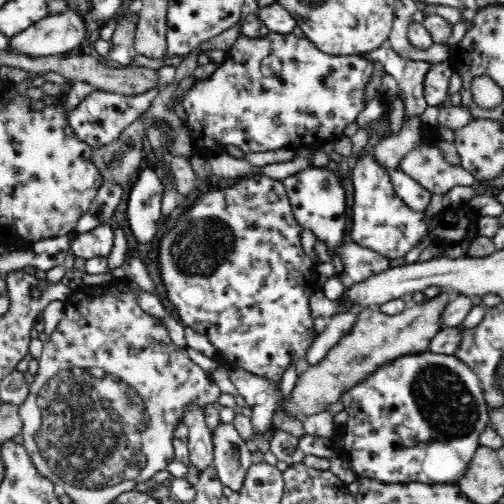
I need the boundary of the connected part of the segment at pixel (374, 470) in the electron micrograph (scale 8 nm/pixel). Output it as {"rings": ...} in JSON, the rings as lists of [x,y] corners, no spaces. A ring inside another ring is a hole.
{"rings":[[[428,350],[419,353],[406,354],[406,356],[402,356],[402,358],[396,358],[396,360],[388,362],[388,364],[384,364],[382,368],[374,370],[368,378],[364,379],[362,384],[358,384],[358,386],[354,386],[354,388],[346,390],[346,392],[342,394],[341,402],[342,407],[344,407],[344,411],[348,414],[348,420],[346,420],[346,424],[344,424],[343,428],[339,430],[336,437],[330,442],[334,453],[342,456],[342,458],[346,458],[346,460],[350,462],[350,466],[352,466],[352,471],[358,477],[379,480],[380,482],[388,484],[408,484],[411,482],[421,482],[422,484],[452,484],[457,482],[457,480],[460,480],[460,478],[466,474],[466,470],[468,470],[468,466],[470,466],[470,460],[472,460],[474,452],[476,452],[479,447],[480,436],[489,424],[490,409],[486,403],[486,398],[481,386],[481,380],[478,379],[477,374],[475,374],[473,370],[465,364],[465,362],[460,361],[454,355],[434,353]],[[400,426],[404,426],[404,428],[408,428],[408,430],[410,430],[410,438],[414,440],[414,444],[412,444],[412,446],[402,444],[400,436],[398,436],[395,432],[396,428],[400,428]]]}

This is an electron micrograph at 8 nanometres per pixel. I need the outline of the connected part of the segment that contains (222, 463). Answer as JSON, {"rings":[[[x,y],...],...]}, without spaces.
{"rings":[[[221,423],[213,434],[213,467],[224,486],[237,495],[242,491],[248,468],[256,462],[232,423]]]}

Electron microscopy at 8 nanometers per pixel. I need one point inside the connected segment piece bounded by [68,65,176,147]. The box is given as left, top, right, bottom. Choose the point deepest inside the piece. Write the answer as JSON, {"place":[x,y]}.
{"place":[100,118]}

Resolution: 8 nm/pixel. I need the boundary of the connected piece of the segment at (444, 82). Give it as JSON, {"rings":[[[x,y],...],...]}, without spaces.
{"rings":[[[447,60],[432,65],[424,78],[424,98],[430,106],[442,106],[447,103],[450,95],[448,93],[448,82],[450,76],[455,72],[451,61]]]}

